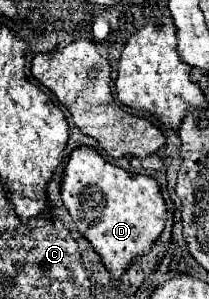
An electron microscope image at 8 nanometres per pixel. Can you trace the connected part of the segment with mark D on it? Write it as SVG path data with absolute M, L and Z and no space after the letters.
M89 145L69 153L61 177L61 199L79 233L101 255L115 283L133 259L155 243L165 227L165 201L157 181L147 175L135 177L133 173L107 163Z

